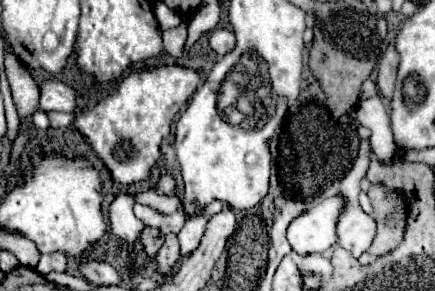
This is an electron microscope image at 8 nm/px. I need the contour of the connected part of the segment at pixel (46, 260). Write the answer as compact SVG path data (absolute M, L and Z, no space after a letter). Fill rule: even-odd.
M48 253L40 257L40 263L36 265L36 271L42 275L48 275L50 271L64 271L66 269L66 257L62 253Z

